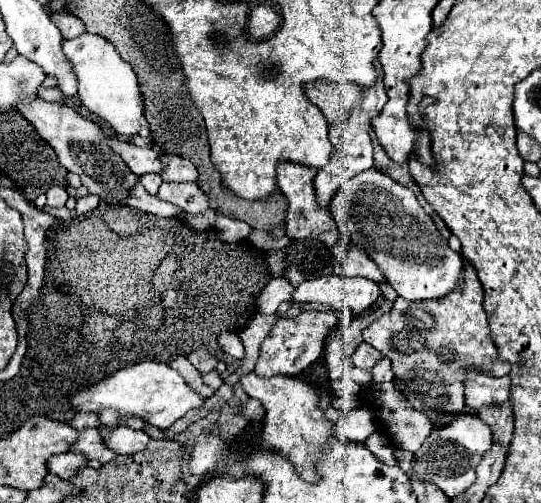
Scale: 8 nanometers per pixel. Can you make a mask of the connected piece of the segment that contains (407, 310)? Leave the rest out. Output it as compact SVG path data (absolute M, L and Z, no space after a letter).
M463 261L463 285L461 289L439 297L437 301L405 301L397 297L393 309L381 315L363 331L365 343L381 351L393 361L395 379L401 381L407 393L409 405L429 417L441 417L439 413L463 413L463 363L471 363L471 353L497 353L487 315L483 309L483 287L475 269Z

